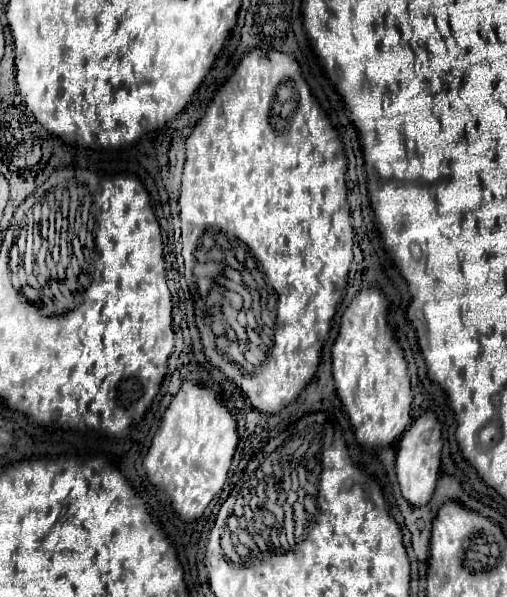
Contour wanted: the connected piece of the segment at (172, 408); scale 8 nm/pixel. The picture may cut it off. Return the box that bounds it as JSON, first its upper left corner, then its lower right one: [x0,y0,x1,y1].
[143,381,237,521]

